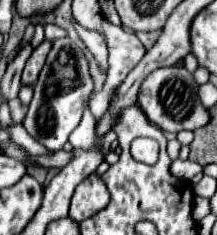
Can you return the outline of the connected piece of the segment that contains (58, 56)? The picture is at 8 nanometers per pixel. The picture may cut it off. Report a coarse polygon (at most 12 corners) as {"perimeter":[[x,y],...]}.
{"perimeter":[[55,40],[23,126],[47,150],[77,128],[93,82],[79,46]]}

